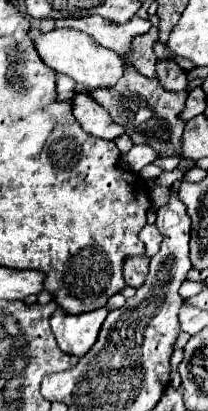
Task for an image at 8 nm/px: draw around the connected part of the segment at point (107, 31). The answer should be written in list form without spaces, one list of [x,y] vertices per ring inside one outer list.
[[[85,16],[85,18],[69,18],[55,20],[55,28],[75,28],[89,34],[97,44],[115,50],[119,56],[129,52],[131,38],[137,34],[145,34],[151,28],[149,20],[133,16],[127,24],[115,24],[101,16]]]

